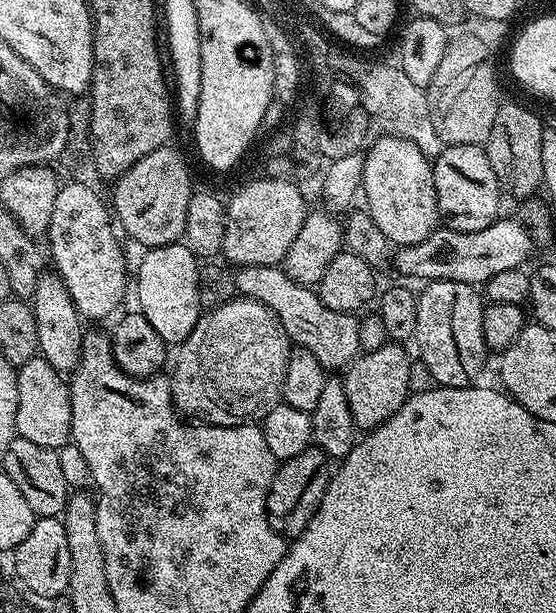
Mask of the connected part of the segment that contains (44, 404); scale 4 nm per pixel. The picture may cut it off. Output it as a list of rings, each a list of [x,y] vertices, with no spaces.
[[[39,354],[31,356],[16,368],[18,386],[18,414],[16,434],[19,439],[34,442],[37,446],[60,449],[72,438],[72,407],[70,406],[69,381],[46,358]]]

